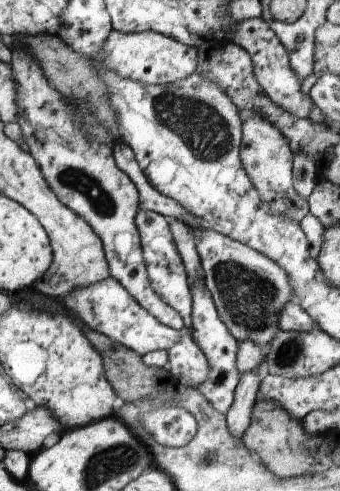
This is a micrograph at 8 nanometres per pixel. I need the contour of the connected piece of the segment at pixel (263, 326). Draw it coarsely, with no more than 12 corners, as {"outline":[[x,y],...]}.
{"outline":[[204,225],[207,291],[237,341],[267,356],[293,300],[285,271]]}

